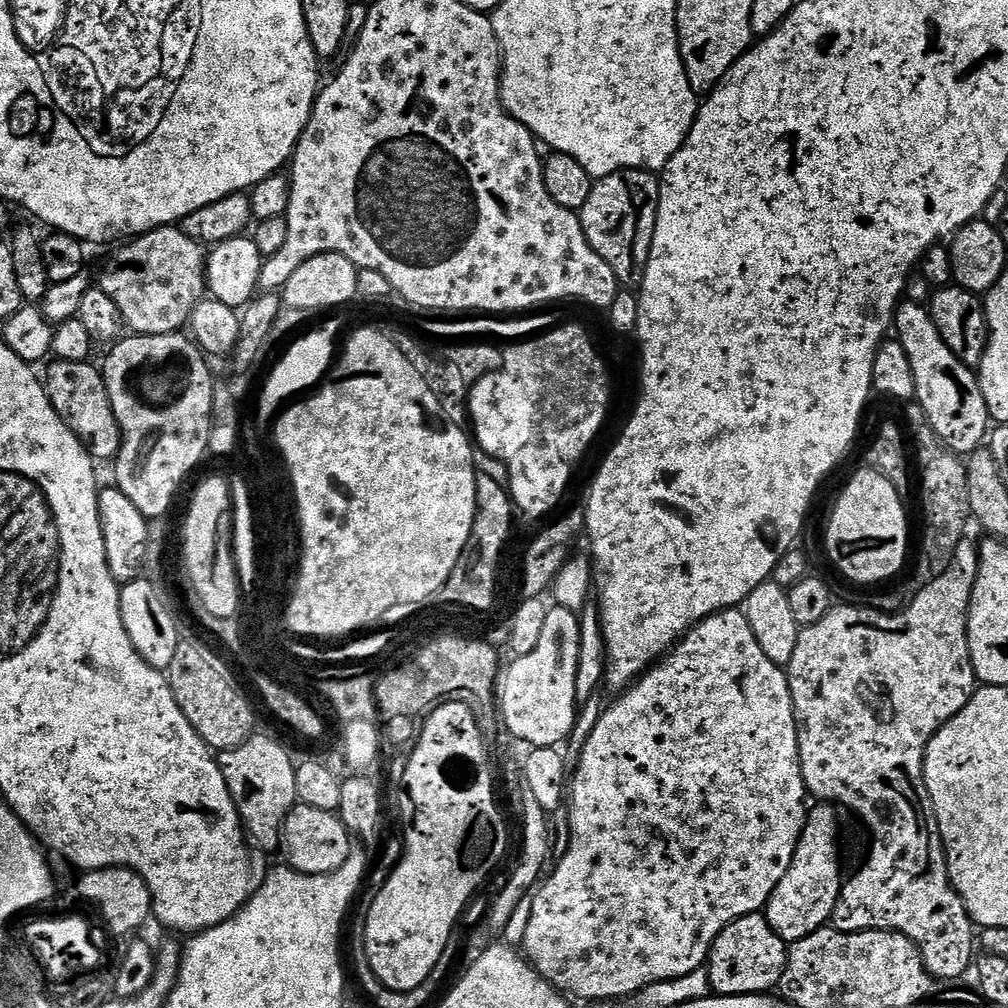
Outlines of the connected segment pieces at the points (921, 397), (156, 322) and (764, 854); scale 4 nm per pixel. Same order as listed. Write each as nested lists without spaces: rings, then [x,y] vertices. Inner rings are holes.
[[[905,299],[897,307],[894,336],[910,360],[916,387],[915,403],[924,411],[924,417],[936,431],[938,439],[949,452],[975,452],[985,443],[990,432],[988,407],[977,373],[965,366],[956,352],[950,350],[950,346],[946,346],[942,334],[938,334],[938,326],[934,326],[931,311],[923,303]]]
[[[169,226],[129,239],[117,248],[98,287],[118,306],[123,323],[141,336],[181,331],[194,306],[206,296],[206,252],[200,241],[187,236],[183,227]]]
[[[739,607],[716,612],[693,624],[667,654],[617,696],[620,697],[609,708],[607,705],[601,711],[594,730],[583,737],[584,745],[576,764],[574,760],[570,791],[566,796],[568,828],[572,831],[568,853],[557,862],[552,873],[547,873],[548,881],[546,876],[535,889],[531,897],[532,917],[524,928],[523,951],[528,963],[562,994],[577,996],[580,1000],[632,998],[647,984],[682,978],[705,967],[708,952],[720,931],[738,918],[759,913],[767,905],[770,894],[774,894],[778,882],[782,882],[786,870],[790,870],[809,810],[809,805],[804,804],[806,789],[800,769],[792,691],[785,669],[766,658],[762,646],[758,646],[758,638],[754,638],[754,630],[750,630],[750,622],[746,622]]]

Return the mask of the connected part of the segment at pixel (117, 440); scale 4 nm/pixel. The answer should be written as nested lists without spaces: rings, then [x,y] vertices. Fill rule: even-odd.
[[[56,360],[45,375],[44,382],[48,389],[48,397],[55,412],[63,418],[64,424],[84,443],[84,447],[97,461],[115,459],[122,442],[120,427],[114,418],[112,403],[103,371],[91,361],[70,362]]]

